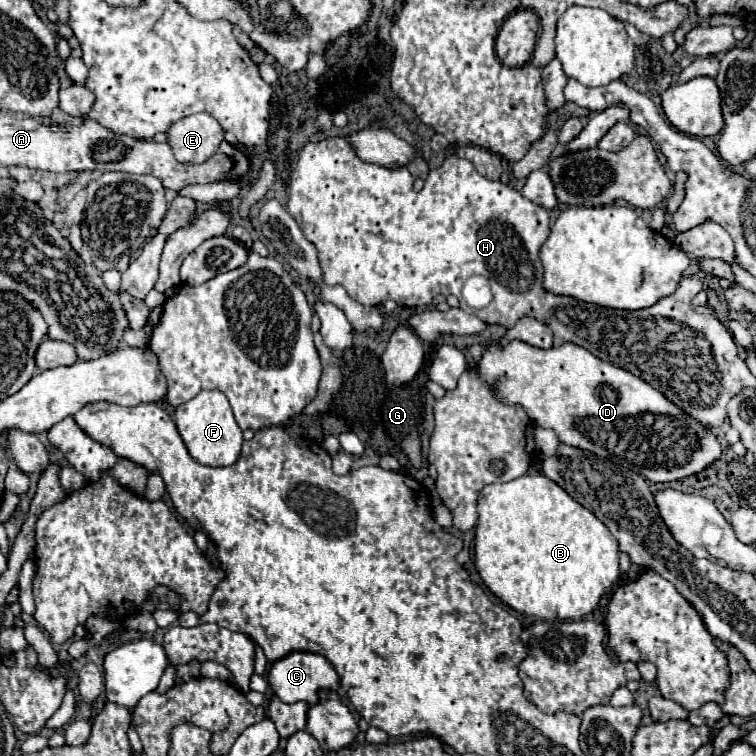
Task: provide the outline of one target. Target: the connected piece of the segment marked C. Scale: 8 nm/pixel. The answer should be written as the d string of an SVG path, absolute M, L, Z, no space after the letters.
M290 652L288 656L270 664L266 678L268 678L268 684L274 690L274 694L288 704L298 702L298 700L316 704L320 688L332 688L332 690L338 688L338 676L336 676L332 664L324 656L314 654L314 652Z

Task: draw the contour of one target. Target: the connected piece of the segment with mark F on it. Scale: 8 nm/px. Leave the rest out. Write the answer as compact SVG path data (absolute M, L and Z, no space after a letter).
M206 390L188 400L186 404L178 406L174 412L174 422L178 432L190 452L190 456L206 466L232 466L242 448L242 430L234 420L232 408L228 398L220 390Z

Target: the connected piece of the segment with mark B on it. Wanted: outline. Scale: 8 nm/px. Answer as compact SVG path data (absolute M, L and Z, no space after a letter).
M524 474L504 484L488 484L478 498L474 564L484 584L510 608L540 620L582 620L618 580L618 540L564 488L544 474Z

